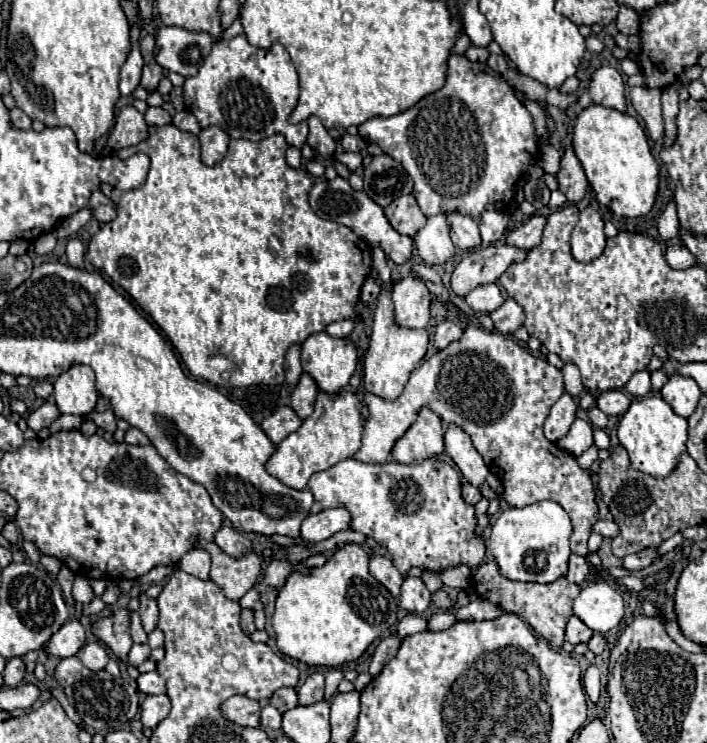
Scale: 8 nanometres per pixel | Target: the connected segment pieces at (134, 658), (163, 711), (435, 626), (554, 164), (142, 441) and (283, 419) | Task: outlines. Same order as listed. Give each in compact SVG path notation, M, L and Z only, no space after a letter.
M143 643L143 645L133 645L133 647L131 647L131 651L129 651L127 661L129 661L129 665L139 667L145 659L149 659L149 655L151 655L151 649L149 649L149 645L147 645L147 643Z
M147 695L141 705L141 723L145 727L157 727L171 711L171 701L167 695Z
M437 611L435 615L431 615L431 619L429 619L429 631L443 631L443 629L449 629L453 623L455 623L457 619L455 619L455 615L453 613L449 613L449 611Z
M543 145L543 147L541 147L541 165L543 165L545 173L557 175L557 171L559 171L559 161L561 161L559 151L557 151L553 145Z
M129 429L125 433L125 443L129 443L129 445L149 445L149 439L139 429Z
M279 407L271 417L265 417L259 427L265 431L265 435L271 439L273 445L279 445L289 433L297 431L301 425L301 419L295 415L291 407Z

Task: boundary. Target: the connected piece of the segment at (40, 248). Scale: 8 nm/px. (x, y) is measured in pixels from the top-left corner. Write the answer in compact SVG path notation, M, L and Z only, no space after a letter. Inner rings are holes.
M44 233L33 241L33 251L37 255L45 255L45 253L51 253L57 244L57 239L53 237L53 233Z

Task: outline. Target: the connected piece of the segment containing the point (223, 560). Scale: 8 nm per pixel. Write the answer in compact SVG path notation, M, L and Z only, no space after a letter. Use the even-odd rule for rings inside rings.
M197 539L195 547L207 549L211 555L209 578L232 601L239 601L261 577L261 559L257 553L251 553L241 559L225 555L213 541Z

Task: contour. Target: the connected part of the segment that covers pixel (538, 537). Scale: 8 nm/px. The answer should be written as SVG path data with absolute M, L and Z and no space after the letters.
M539 501L527 507L509 507L491 527L487 549L493 553L501 575L513 581L553 583L567 573L571 519L555 501Z

